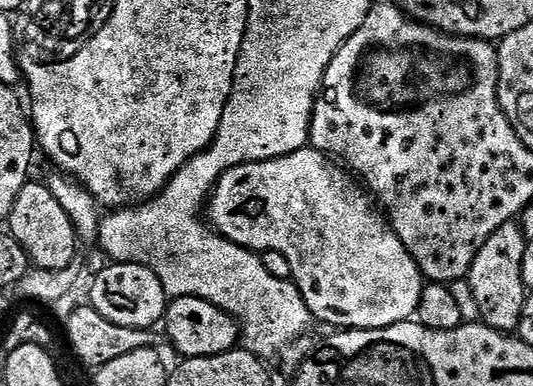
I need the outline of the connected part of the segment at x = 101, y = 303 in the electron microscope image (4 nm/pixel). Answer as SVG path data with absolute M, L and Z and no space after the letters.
M107 264L106 269L92 277L94 286L90 289L89 304L94 306L104 319L120 323L120 327L136 327L153 330L154 324L166 316L168 298L160 279L143 265Z

